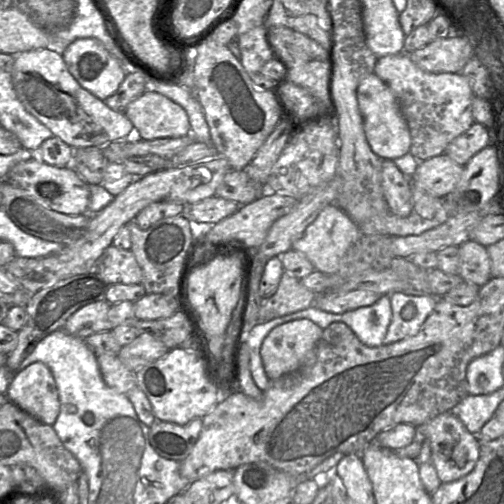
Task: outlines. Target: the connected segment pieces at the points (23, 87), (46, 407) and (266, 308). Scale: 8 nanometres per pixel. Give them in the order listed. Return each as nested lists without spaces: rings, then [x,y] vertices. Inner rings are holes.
[[[48,48],[34,49],[14,55],[12,83],[16,95],[24,108],[73,149],[103,147],[111,142],[123,140],[134,128],[124,113],[109,108],[103,100],[81,87],[69,72],[62,55]]]
[[[35,362],[15,372],[6,396],[37,420],[53,425],[60,412],[58,388],[49,367]]]
[[[284,270],[277,291],[263,299],[260,317],[262,321],[268,322],[307,309],[314,304],[316,296],[302,284],[301,279]]]

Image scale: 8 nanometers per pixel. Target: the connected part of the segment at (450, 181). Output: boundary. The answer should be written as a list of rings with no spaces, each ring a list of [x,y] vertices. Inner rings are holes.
[[[443,153],[424,161],[411,176],[411,182],[433,197],[444,198],[457,186],[464,166]]]

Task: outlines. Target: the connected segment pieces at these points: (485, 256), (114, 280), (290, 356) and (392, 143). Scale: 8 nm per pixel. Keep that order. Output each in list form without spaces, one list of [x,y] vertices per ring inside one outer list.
[[[467,239],[459,246],[459,276],[479,287],[491,279],[491,262],[487,248]]]
[[[110,245],[105,249],[103,255],[98,260],[98,263],[95,267],[95,272],[100,274],[100,277],[106,282],[108,285],[112,284],[141,284],[142,282],[142,270],[132,253],[132,251],[124,250],[117,248],[113,245]]]
[[[297,319],[270,331],[261,347],[261,358],[270,381],[295,372],[314,360],[323,329],[309,319]]]
[[[375,73],[365,76],[357,87],[357,101],[364,118],[367,141],[382,159],[394,160],[410,152],[411,135],[395,94]]]

